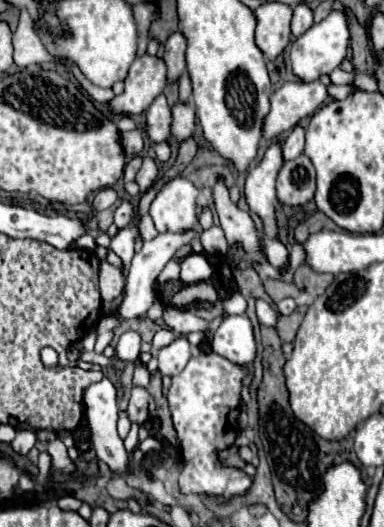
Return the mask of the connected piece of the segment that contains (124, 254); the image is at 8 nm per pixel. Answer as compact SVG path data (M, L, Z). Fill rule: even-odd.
M122 228L118 230L118 234L112 238L112 250L122 258L122 260L130 260L134 254L134 238L136 232L134 228Z

